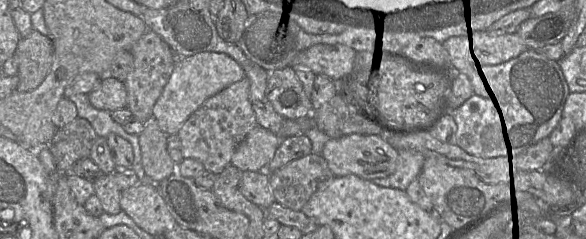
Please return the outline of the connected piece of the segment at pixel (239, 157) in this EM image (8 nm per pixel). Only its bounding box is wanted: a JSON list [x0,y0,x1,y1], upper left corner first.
[231,126,280,172]

